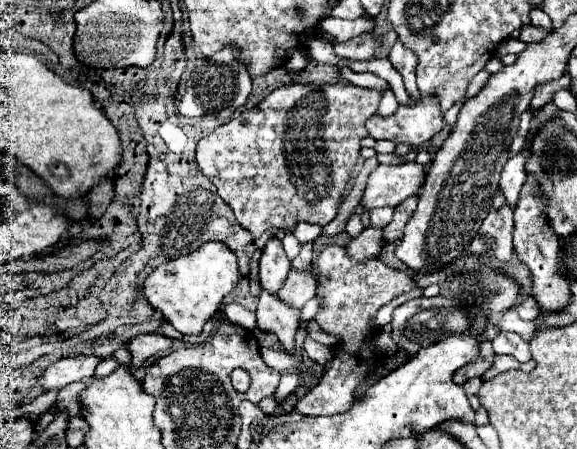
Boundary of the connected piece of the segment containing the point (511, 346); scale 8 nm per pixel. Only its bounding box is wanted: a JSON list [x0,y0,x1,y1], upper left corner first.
[492,332,532,362]

